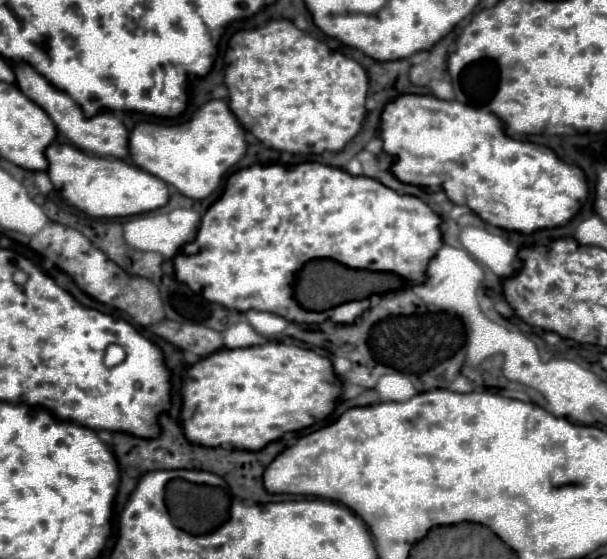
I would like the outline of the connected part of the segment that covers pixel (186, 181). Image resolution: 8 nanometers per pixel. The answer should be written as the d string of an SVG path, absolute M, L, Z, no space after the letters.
M226 100L206 102L188 122L172 126L142 122L130 132L130 160L194 200L208 198L224 174L244 158L246 148L246 130L238 124Z

